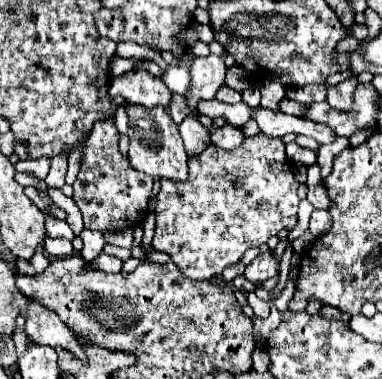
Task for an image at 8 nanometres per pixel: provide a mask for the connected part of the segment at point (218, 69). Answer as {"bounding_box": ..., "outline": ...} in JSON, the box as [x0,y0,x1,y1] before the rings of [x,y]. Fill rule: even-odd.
{"bounding_box":[187,55,225,107],"outline":[[[207,55],[207,57],[195,57],[191,65],[191,83],[193,89],[187,95],[189,107],[193,107],[199,99],[213,99],[217,91],[225,85],[225,63],[223,57]]]}

